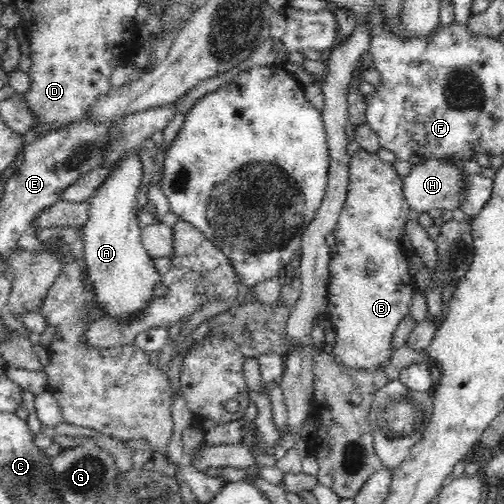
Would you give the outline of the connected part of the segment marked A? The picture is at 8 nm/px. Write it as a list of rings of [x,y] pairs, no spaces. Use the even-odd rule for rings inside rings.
[[[134,152],[134,154],[126,155],[123,159],[120,159],[114,166],[112,166],[109,175],[106,177],[104,182],[100,183],[100,186],[92,193],[92,196],[87,200],[89,202],[89,217],[88,220],[84,223],[84,226],[81,228],[83,232],[83,246],[84,246],[84,258],[85,264],[87,264],[87,276],[90,282],[92,283],[92,289],[94,289],[94,302],[96,306],[103,307],[107,314],[106,317],[114,317],[116,321],[123,321],[127,319],[130,315],[139,315],[151,301],[152,290],[156,284],[161,283],[161,275],[154,267],[153,258],[150,258],[148,252],[144,248],[144,245],[141,241],[141,228],[138,225],[137,209],[136,204],[138,204],[138,190],[140,190],[140,182],[142,182],[142,176],[144,176],[144,168],[142,167],[142,162],[140,161],[139,152]]]

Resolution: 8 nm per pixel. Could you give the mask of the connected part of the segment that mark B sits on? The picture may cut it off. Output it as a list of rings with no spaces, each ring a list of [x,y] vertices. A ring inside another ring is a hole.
[[[364,149],[351,156],[349,164],[348,194],[338,217],[335,229],[335,252],[331,253],[329,262],[330,278],[328,281],[327,307],[324,312],[336,332],[336,342],[329,348],[336,362],[354,370],[378,370],[390,364],[394,347],[392,338],[398,325],[410,312],[414,294],[417,291],[415,279],[408,271],[409,252],[401,244],[402,226],[408,221],[411,209],[404,200],[402,178],[396,168],[384,162],[378,153],[370,153]],[[374,262],[375,272],[370,277],[366,266]]]

